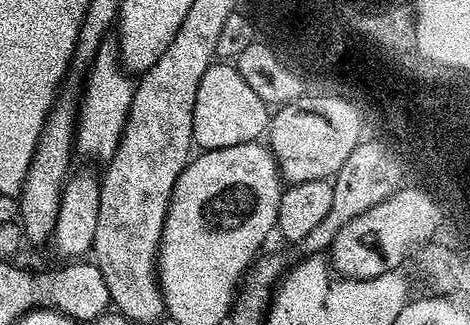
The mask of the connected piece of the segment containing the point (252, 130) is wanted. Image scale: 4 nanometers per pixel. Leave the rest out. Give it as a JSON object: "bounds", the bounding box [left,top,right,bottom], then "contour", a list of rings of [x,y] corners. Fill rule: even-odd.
{"bounds":[193,62,269,149],"contour":[[[212,62],[197,86],[197,102],[193,102],[193,138],[200,149],[228,148],[258,141],[267,131],[269,106],[241,78],[231,62]]]}

